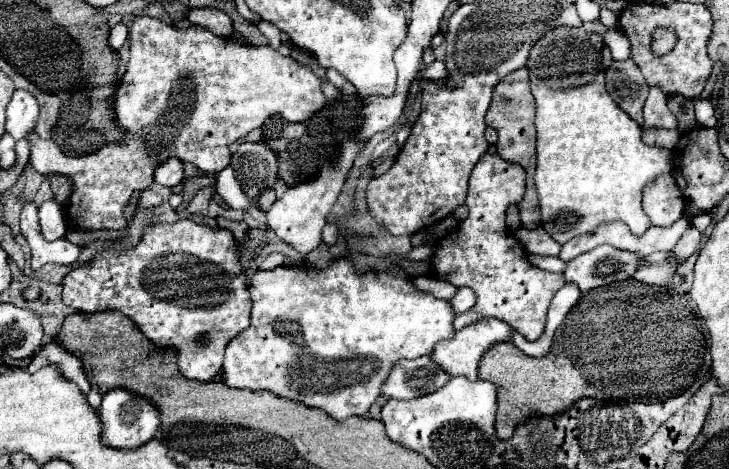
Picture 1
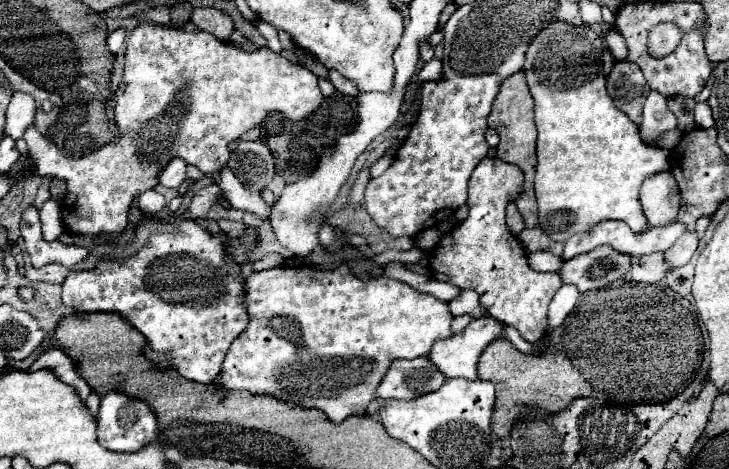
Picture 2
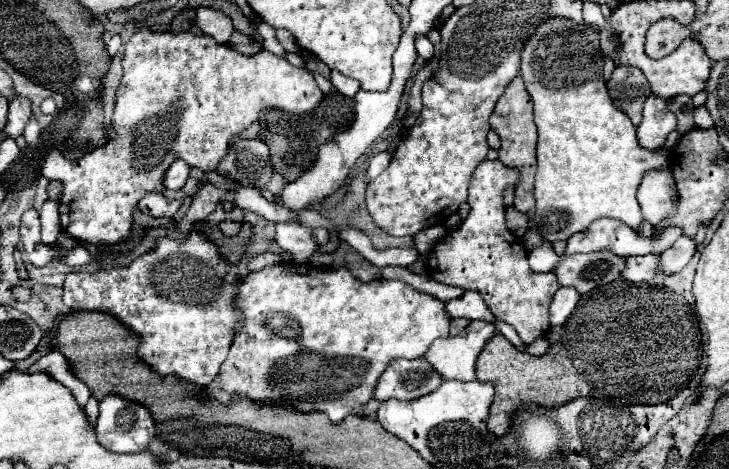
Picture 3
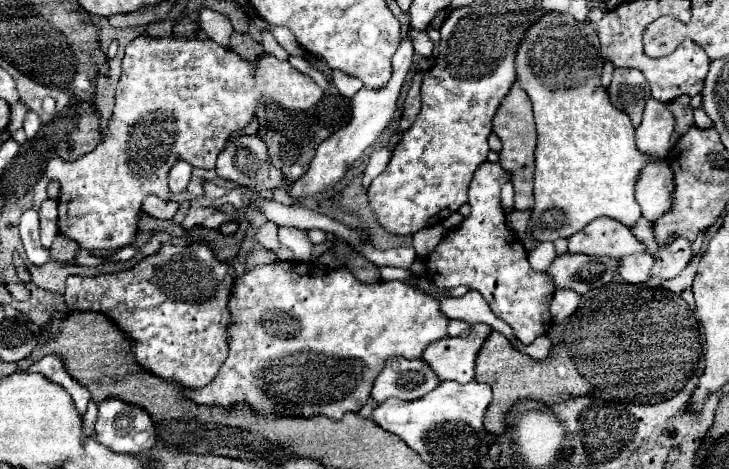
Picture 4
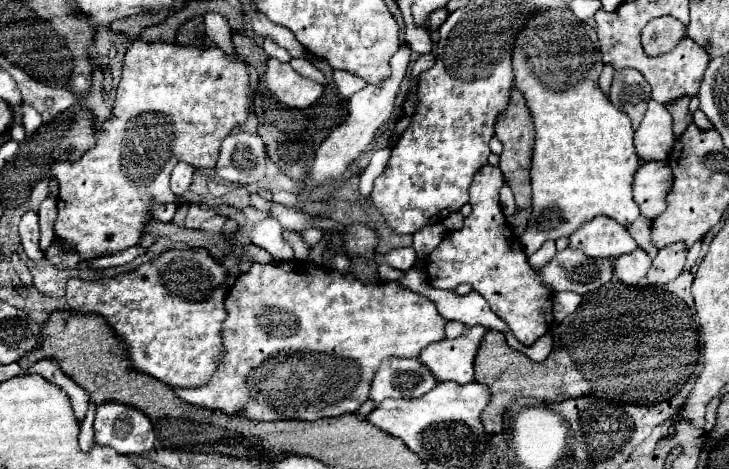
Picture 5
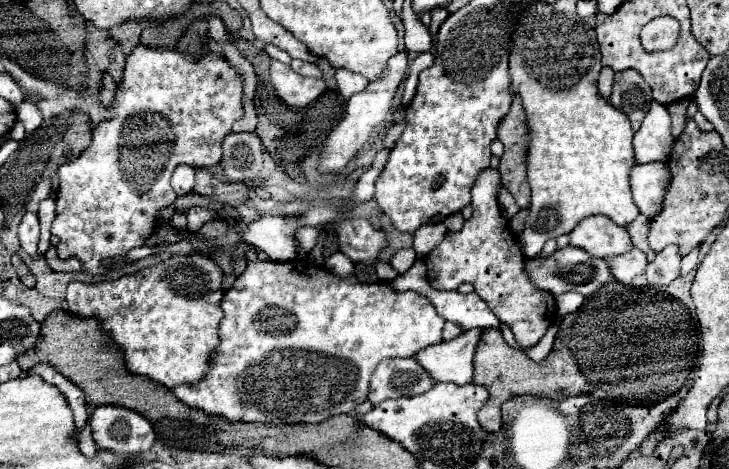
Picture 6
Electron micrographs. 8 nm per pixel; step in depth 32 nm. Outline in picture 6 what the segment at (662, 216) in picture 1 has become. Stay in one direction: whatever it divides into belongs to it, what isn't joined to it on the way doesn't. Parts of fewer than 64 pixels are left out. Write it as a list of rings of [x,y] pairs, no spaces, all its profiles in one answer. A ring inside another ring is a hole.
[[[664,162],[634,164],[630,172],[632,198],[646,218],[654,218],[662,210],[664,192],[670,184],[670,168]]]

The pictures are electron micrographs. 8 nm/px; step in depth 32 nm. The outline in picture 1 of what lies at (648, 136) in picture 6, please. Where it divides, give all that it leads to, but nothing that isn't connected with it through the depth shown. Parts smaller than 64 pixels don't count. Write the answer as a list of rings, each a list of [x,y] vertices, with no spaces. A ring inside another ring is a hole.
[[[650,88],[650,94],[644,104],[644,124],[642,130],[650,128],[676,128],[676,116],[666,106],[666,94],[658,88]]]

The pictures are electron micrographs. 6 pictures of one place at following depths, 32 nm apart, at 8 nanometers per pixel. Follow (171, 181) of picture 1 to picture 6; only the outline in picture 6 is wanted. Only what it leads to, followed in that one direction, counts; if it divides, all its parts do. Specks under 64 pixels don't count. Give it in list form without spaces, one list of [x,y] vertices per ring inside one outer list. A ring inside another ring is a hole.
[[[186,164],[178,166],[174,170],[174,174],[172,174],[172,188],[174,188],[174,192],[180,194],[180,196],[192,192],[192,188],[194,188],[194,174],[196,174],[196,170],[192,166],[186,166]]]

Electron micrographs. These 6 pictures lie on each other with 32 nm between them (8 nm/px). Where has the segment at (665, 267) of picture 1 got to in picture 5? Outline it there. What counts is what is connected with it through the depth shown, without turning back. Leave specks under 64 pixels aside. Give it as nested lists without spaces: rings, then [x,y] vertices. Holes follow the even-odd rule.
[[[636,250],[624,256],[618,256],[612,260],[614,274],[624,282],[624,284],[638,284],[642,278],[646,278],[646,270],[652,264],[648,254],[644,250]]]

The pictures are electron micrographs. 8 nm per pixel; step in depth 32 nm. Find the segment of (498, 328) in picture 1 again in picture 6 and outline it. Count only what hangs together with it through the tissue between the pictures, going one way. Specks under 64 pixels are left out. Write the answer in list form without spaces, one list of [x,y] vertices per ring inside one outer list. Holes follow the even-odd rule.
[[[480,328],[462,332],[450,342],[440,342],[416,354],[416,360],[434,382],[454,382],[458,386],[472,382],[472,358],[480,340]]]

